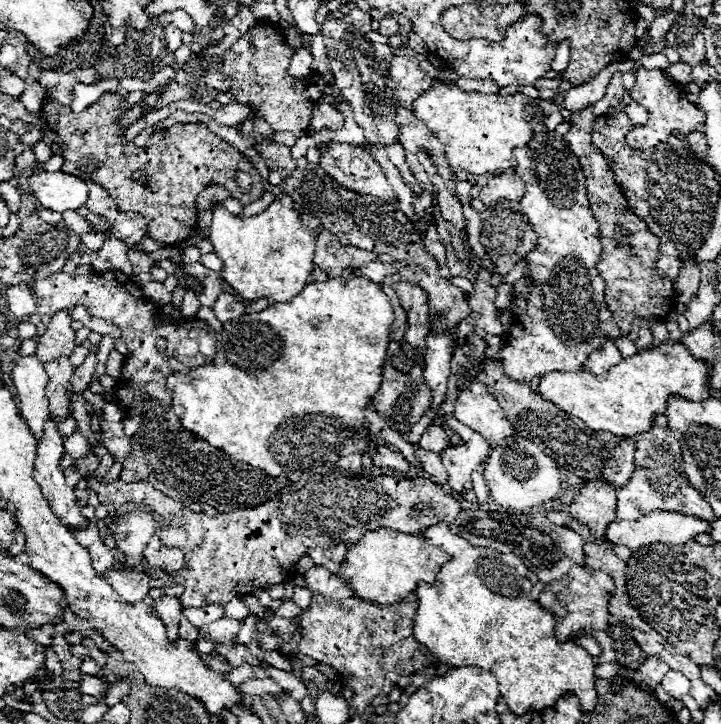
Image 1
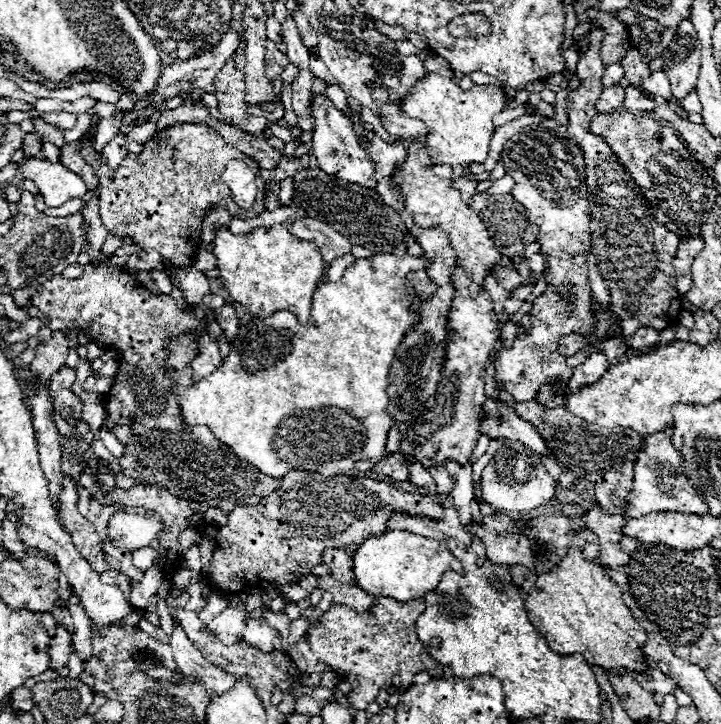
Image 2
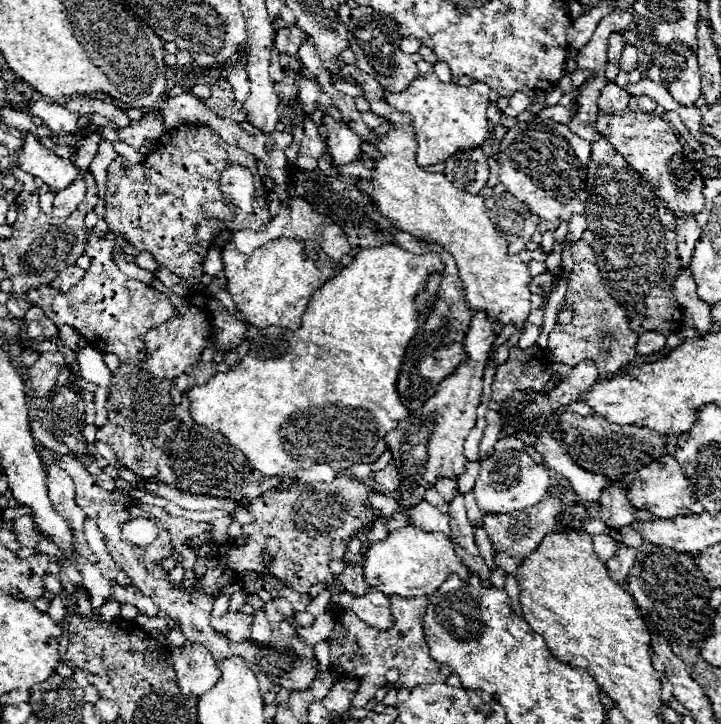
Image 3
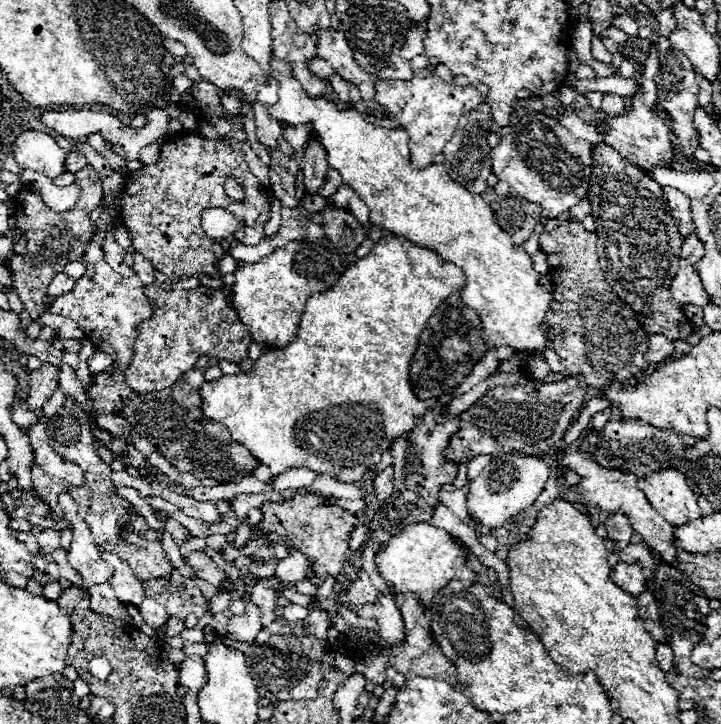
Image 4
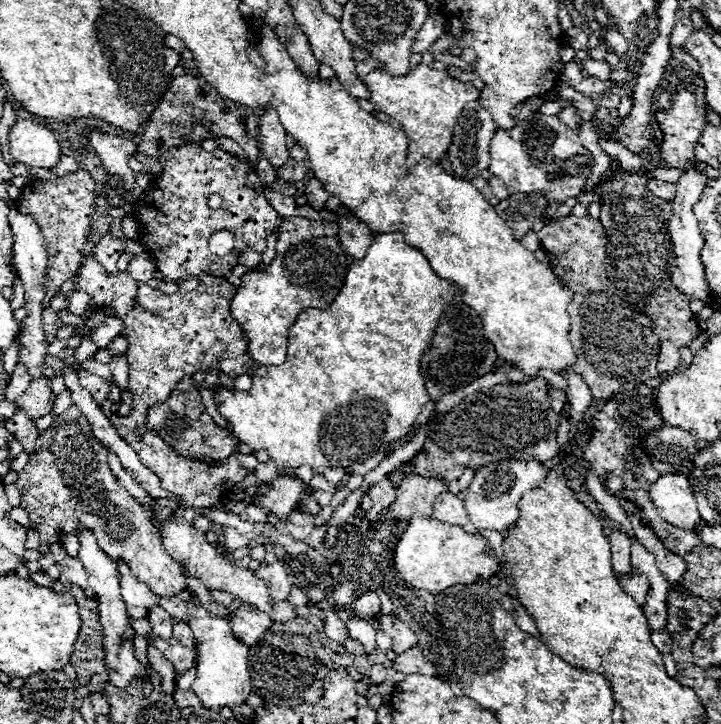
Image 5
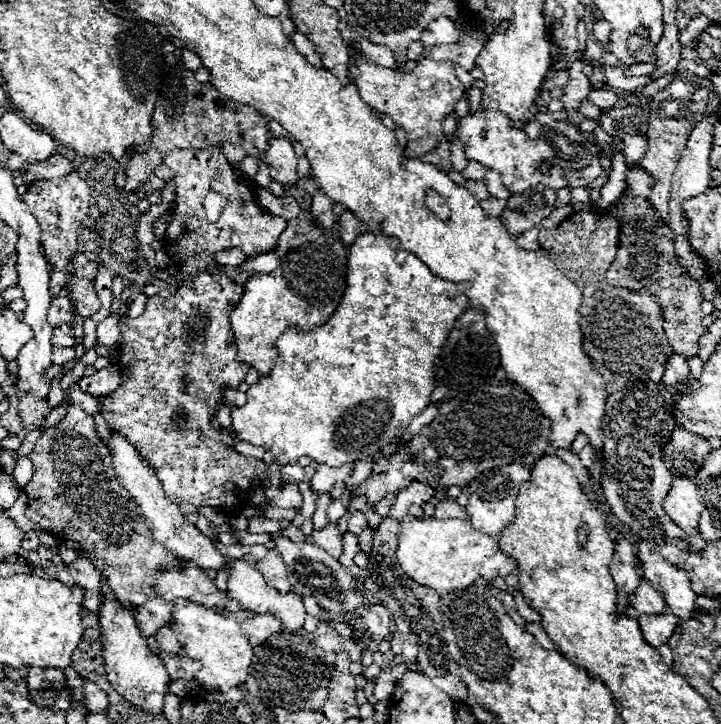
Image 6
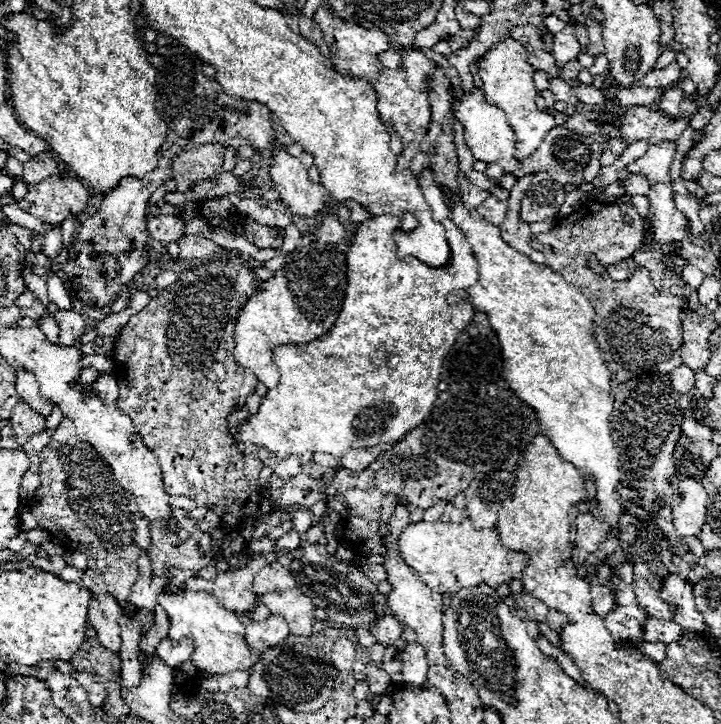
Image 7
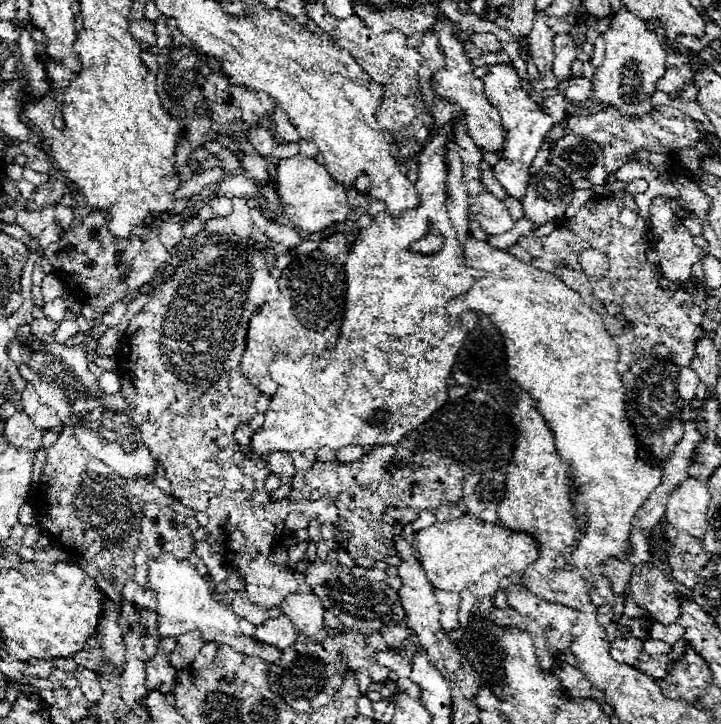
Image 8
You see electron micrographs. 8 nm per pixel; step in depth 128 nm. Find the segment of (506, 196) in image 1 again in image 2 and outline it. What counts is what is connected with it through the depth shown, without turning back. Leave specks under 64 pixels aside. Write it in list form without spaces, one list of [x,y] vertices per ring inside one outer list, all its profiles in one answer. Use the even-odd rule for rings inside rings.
[[[506,174],[506,176],[498,178],[498,180],[494,180],[494,184],[490,186],[488,194],[490,196],[494,196],[494,194],[510,194],[512,188],[514,188],[514,180],[512,180],[510,174]]]

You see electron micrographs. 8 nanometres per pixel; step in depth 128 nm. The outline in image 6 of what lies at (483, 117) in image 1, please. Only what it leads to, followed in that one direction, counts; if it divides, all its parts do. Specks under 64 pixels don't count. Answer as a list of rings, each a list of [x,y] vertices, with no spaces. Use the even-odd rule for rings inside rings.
[[[350,56],[348,74],[358,86],[360,98],[370,104],[374,110],[390,116],[400,128],[404,128],[410,148],[406,148],[406,158],[424,156],[424,152],[432,152],[440,140],[444,140],[444,120],[448,114],[454,112],[458,100],[462,100],[466,88],[456,78],[454,68],[448,62],[434,62],[430,58],[420,60],[420,66],[408,74],[394,72],[390,68],[376,66],[364,58]],[[414,144],[414,148],[412,148]],[[424,144],[424,146],[422,146]],[[434,144],[434,146],[432,146]]]

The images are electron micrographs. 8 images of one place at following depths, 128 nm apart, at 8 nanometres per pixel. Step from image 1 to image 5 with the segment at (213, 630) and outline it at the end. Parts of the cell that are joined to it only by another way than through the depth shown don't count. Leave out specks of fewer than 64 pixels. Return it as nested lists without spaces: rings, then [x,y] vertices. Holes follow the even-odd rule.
[[[240,604],[238,610],[232,616],[232,632],[242,644],[252,646],[262,632],[266,632],[272,626],[272,618],[260,610],[256,610],[250,604]]]

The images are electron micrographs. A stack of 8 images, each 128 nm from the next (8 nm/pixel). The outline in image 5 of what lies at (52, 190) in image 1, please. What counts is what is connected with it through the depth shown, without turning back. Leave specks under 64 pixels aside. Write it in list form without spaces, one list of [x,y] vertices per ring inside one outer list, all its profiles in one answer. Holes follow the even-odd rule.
[[[16,118],[16,124],[8,132],[8,140],[14,160],[26,164],[28,168],[50,170],[58,164],[62,156],[54,132],[24,118]]]

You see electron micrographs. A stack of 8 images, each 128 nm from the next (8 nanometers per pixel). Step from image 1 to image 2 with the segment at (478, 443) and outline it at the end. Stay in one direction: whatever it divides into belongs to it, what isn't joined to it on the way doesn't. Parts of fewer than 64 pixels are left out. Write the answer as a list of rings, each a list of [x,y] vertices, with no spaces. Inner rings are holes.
[[[448,460],[446,470],[452,476],[452,506],[460,512],[460,522],[468,524],[472,520],[472,510],[470,510],[470,500],[474,498],[474,486],[472,486],[472,464],[458,464],[456,460]]]

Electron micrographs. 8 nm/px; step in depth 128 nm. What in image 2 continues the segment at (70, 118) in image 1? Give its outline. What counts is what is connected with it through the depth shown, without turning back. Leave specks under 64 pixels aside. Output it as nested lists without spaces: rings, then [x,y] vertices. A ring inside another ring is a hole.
[[[174,124],[166,130],[160,130],[158,134],[154,134],[146,144],[144,150],[136,156],[136,154],[128,154],[122,164],[118,168],[108,168],[102,160],[102,152],[94,150],[94,126],[88,128],[88,132],[80,138],[80,156],[84,158],[86,164],[90,164],[94,168],[94,174],[100,178],[100,218],[104,222],[104,226],[110,230],[110,234],[114,236],[126,236],[130,234],[134,238],[134,244],[138,244],[140,248],[154,248],[164,256],[164,262],[172,262],[174,266],[192,266],[194,256],[200,248],[200,232],[202,232],[202,220],[206,216],[206,210],[212,208],[214,204],[222,204],[230,210],[232,216],[236,218],[252,218],[256,214],[262,214],[264,208],[264,196],[256,198],[254,206],[250,210],[244,210],[240,206],[236,206],[230,188],[222,182],[222,174],[224,168],[230,160],[242,160],[246,162],[254,174],[258,176],[260,168],[258,164],[250,158],[244,156],[244,152],[240,152],[238,148],[234,148],[232,144],[228,144],[214,128],[210,126],[202,126],[202,124]]]

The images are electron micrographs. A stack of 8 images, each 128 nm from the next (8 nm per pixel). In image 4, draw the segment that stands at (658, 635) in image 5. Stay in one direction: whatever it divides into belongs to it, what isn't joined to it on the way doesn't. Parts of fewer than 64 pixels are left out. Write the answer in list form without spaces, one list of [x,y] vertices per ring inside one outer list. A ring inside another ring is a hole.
[[[658,644],[658,650],[656,650],[656,660],[660,662],[660,666],[664,668],[664,672],[668,672],[670,670],[670,666],[674,664],[672,662],[672,650],[670,650],[670,646],[668,644]]]

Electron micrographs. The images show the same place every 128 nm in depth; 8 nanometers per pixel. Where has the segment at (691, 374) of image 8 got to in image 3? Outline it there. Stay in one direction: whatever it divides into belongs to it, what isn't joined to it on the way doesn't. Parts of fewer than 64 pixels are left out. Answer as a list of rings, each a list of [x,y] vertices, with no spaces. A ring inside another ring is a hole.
[[[642,332],[640,334],[640,340],[636,344],[636,352],[638,354],[652,354],[652,352],[658,352],[666,346],[666,338],[662,334],[656,334],[656,332]]]

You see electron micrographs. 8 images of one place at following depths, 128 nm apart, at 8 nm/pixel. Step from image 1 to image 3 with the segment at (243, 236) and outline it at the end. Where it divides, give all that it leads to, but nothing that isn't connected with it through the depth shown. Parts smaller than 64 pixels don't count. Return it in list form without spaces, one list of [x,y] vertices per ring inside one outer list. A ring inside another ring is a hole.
[[[294,238],[272,240],[248,256],[244,256],[238,248],[234,248],[232,242],[228,242],[222,246],[220,254],[228,280],[226,290],[242,312],[242,318],[256,328],[282,326],[288,330],[298,330],[310,296],[336,274],[334,264],[326,262],[326,256],[310,246],[310,242]]]

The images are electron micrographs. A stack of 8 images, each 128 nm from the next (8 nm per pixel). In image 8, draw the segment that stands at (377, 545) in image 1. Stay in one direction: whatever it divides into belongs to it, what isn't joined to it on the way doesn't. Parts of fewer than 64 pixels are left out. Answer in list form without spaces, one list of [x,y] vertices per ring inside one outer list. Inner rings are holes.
[[[466,514],[452,522],[436,522],[414,534],[420,552],[420,564],[428,582],[446,592],[470,590],[474,596],[492,596],[502,578],[524,572],[538,558],[538,548],[532,536],[514,534],[494,524],[482,524]]]

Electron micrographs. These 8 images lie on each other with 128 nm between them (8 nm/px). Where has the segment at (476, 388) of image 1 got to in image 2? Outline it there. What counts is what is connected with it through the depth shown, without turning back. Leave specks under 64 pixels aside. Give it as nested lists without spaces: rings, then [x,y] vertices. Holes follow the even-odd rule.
[[[488,396],[482,406],[482,412],[486,416],[484,416],[484,420],[480,420],[480,430],[490,440],[506,440],[506,438],[520,440],[522,444],[526,444],[534,452],[544,454],[544,456],[552,456],[546,452],[546,442],[532,428],[532,424],[528,424],[526,420],[516,416],[512,410],[498,404],[496,398]]]

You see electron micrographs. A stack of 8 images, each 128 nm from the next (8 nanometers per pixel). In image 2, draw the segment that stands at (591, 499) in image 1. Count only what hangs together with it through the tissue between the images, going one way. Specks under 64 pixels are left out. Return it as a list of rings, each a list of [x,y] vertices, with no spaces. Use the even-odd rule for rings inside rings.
[[[594,504],[586,514],[580,516],[590,532],[598,536],[600,544],[600,564],[606,566],[626,566],[630,556],[618,548],[622,538],[620,530],[626,524],[626,518],[620,514],[608,514],[600,504]]]

